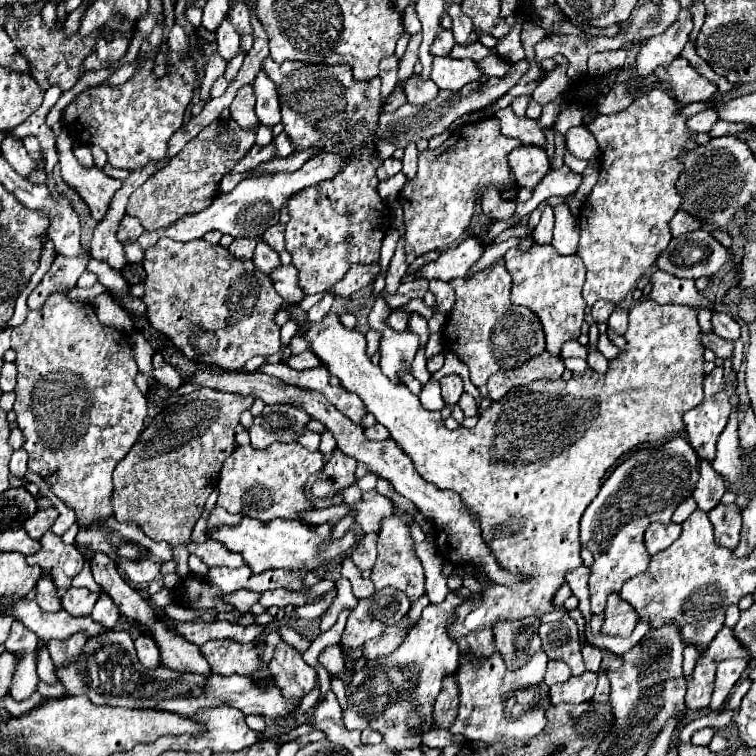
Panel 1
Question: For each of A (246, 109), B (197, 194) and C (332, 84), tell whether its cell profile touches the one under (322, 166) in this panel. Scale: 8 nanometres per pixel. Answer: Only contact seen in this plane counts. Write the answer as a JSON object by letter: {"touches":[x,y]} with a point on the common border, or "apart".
{"A":"apart","B":{"touches":[180,217]},"C":{"touches":[326,179]}}

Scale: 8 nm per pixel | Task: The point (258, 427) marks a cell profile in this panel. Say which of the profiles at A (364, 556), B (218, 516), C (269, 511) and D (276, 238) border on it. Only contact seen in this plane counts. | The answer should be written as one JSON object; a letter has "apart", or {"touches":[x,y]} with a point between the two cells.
{"A":"apart","B":"apart","C":{"touches":[271,444]},"D":"apart"}

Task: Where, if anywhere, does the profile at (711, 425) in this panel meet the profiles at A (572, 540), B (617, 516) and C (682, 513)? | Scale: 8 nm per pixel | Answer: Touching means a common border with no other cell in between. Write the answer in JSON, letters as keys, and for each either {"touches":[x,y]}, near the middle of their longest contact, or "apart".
{"A":{"touches":[696,405]},"B":{"touches":[693,448]},"C":"apart"}

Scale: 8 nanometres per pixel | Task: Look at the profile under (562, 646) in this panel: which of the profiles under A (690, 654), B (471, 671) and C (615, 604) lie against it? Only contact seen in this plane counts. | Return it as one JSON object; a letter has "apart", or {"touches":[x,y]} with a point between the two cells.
{"A":"apart","B":{"touches":[546,654]},"C":"apart"}

